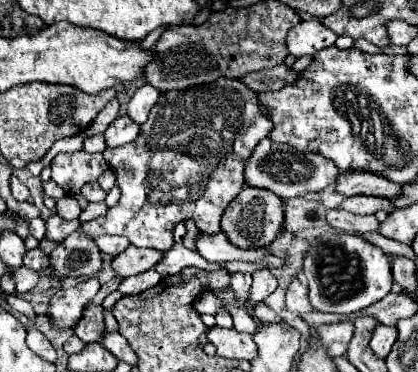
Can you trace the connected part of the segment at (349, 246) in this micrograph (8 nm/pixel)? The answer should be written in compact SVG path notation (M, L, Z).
M327 233L307 251L303 273L309 281L309 301L315 311L349 315L381 301L393 287L391 261L369 241L349 233Z

